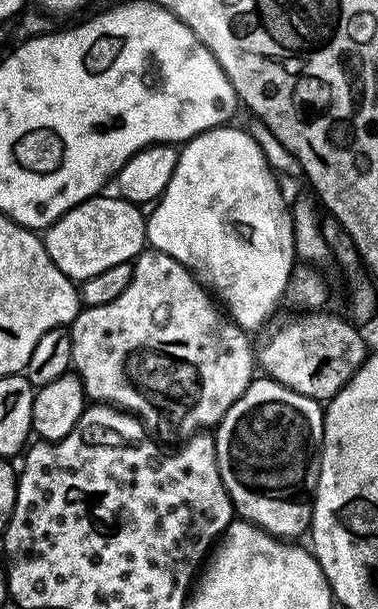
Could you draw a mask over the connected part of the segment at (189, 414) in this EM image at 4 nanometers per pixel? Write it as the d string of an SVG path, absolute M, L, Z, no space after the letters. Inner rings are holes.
M144 249L143 253L134 259L133 276L125 288L125 292L121 292L121 296L117 296L117 300L109 300L109 304L80 309L69 329L71 332L71 364L74 373L78 374L83 381L83 392L88 399L95 404L106 404L134 414L147 427L148 431L163 444L168 444L167 442L182 444L193 435L210 431L218 426L225 416L225 412L229 412L229 408L241 396L241 392L245 392L245 388L249 388L249 384L257 374L257 354L253 346L251 350L251 342L247 339L250 338L248 331L242 330L236 322L231 321L230 317L217 305L216 299L200 285L195 275L189 273L177 260L173 260L173 256L165 256L165 252L160 250Z

